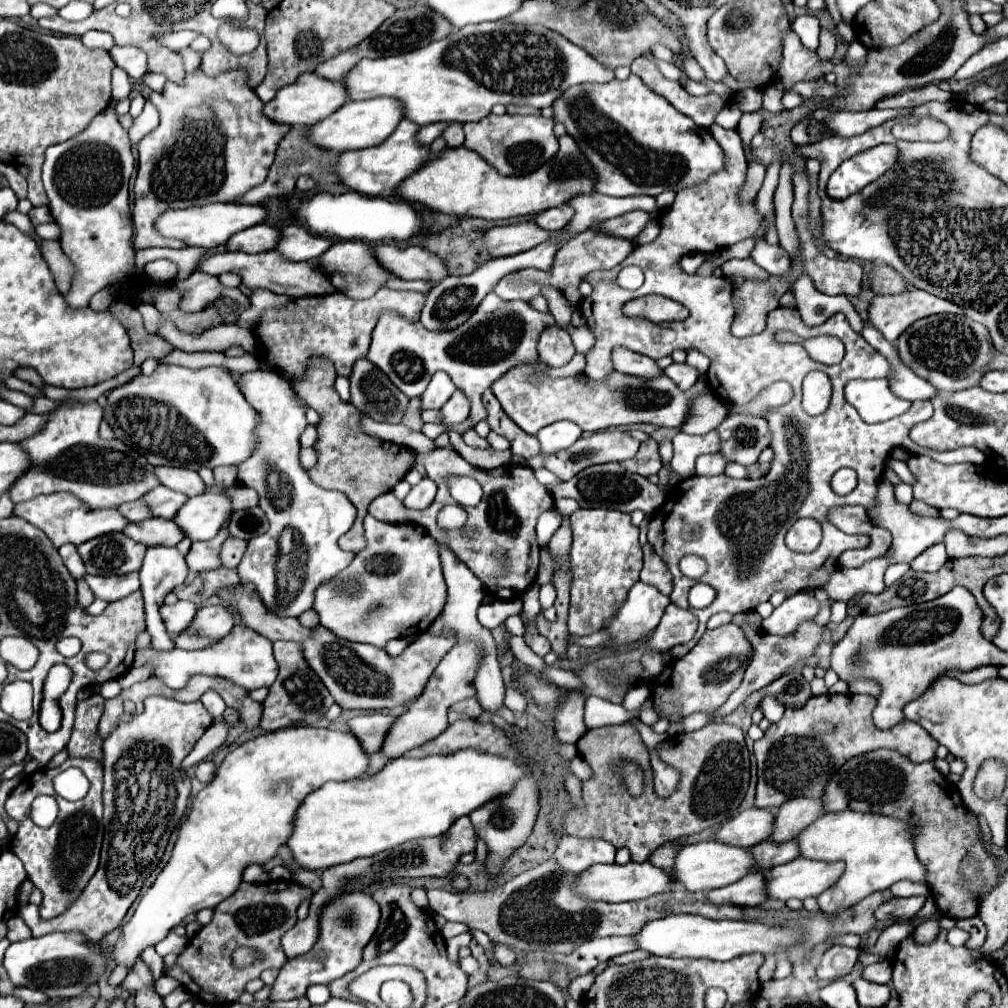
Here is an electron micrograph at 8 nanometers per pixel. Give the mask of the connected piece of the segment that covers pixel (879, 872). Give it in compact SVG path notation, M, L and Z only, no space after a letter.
M860 811L826 813L810 827L806 827L796 839L800 843L802 857L822 861L844 861L846 871L840 881L818 897L818 905L824 913L836 913L856 905L860 899L874 891L884 891L892 883L910 879L914 883L926 881L926 869L916 857L912 821L902 821L886 815L872 815Z

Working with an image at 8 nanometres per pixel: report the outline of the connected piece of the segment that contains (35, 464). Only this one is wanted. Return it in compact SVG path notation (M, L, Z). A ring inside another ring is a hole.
M68 399L60 409L48 413L46 427L38 435L24 439L20 443L28 451L32 465L12 485L8 493L10 499L14 503L22 503L22 501L34 499L36 495L52 495L58 491L68 491L68 493L74 493L78 499L82 499L92 509L106 509L106 507L118 507L120 503L126 503L126 501L136 501L144 497L148 491L152 491L152 487L158 487L160 481L154 475L154 465L150 467L144 455L140 455L138 451L132 451L120 439L110 439L110 441L102 439L98 435L100 421L102 421L102 407L98 403L80 403L74 399Z

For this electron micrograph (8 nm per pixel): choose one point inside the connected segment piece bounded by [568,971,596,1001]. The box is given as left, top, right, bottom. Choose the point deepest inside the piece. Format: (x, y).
(580, 985)

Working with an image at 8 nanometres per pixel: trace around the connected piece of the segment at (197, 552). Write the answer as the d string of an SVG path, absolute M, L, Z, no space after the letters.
M222 529L210 541L196 541L196 543L192 543L190 553L186 555L190 571L200 573L200 571L206 571L206 569L218 569L222 565L220 563L220 547L222 547L222 543L226 539L228 539L228 531Z

